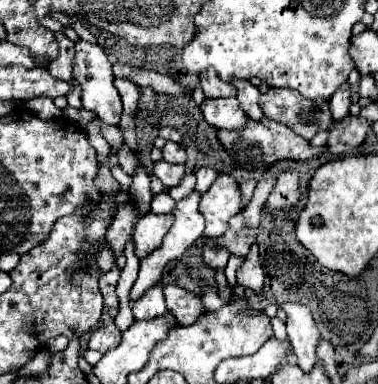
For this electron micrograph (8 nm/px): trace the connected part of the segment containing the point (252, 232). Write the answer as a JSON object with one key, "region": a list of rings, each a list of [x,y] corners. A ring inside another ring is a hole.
{"region":[[[239,213],[229,219],[229,229],[225,231],[225,235],[217,239],[215,245],[225,247],[231,255],[245,257],[249,253],[249,247],[255,243],[255,237],[257,237],[257,229],[247,229]]]}

